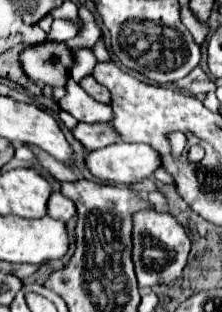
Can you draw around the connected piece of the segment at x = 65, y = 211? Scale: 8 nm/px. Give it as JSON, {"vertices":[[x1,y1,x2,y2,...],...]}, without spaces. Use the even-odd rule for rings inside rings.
{"vertices":[[54,191,48,199,48,207,46,207,46,215,58,221,68,221,70,217,76,215,76,207,70,199,66,199,60,191]]}

